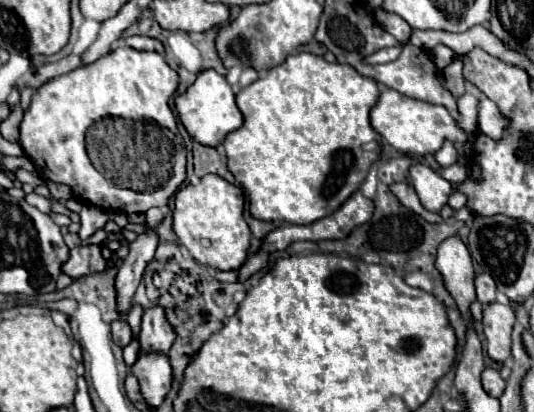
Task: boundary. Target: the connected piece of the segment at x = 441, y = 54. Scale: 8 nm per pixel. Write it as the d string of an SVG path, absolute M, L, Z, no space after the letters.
M439 44L433 49L432 57L437 68L442 70L455 60L456 54L449 47Z

